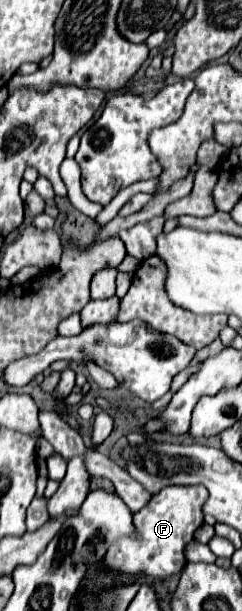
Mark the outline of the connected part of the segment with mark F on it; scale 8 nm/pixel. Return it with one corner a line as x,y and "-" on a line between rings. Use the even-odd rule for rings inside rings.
204,486
162,488
138,514
134,514
134,528
138,536
118,538
106,554
106,566
112,572
120,572
120,574
142,572
150,578
160,578
160,580
178,574
186,564
184,560
186,544
194,538
194,532
204,524
202,504
206,502
206,498
208,494

